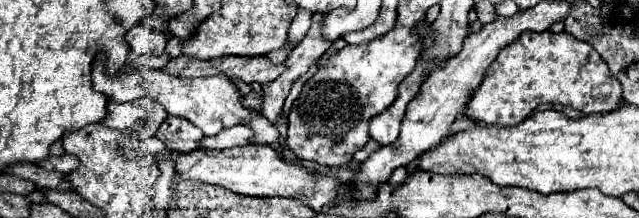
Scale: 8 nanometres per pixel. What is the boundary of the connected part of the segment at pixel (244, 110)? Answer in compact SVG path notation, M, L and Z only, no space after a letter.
M97 61L97 65L93 67L93 87L95 87L95 91L99 91L99 93L103 93L109 99L119 101L119 103L135 101L139 97L151 97L151 99L159 101L169 115L183 117L183 119L191 121L207 137L217 135L225 127L247 123L253 129L253 137L249 139L249 145L267 145L267 147L275 149L281 155L277 127L271 121L267 121L261 113L257 113L255 109L245 107L241 103L241 93L237 91L233 81L229 81L223 75L197 77L197 79L179 79L179 77L171 77L169 73L165 73L161 69L157 69L157 71L125 71L125 69L121 69L117 75L109 77L109 75L105 75L103 63Z

